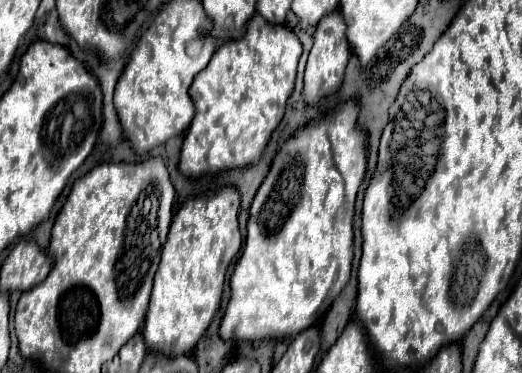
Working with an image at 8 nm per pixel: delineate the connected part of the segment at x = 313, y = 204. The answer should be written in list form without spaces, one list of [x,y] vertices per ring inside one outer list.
[[[340,103],[332,113],[328,113],[328,117],[300,127],[276,153],[270,173],[260,185],[248,211],[246,245],[230,279],[232,293],[220,325],[222,339],[254,341],[296,337],[326,313],[342,287],[348,283],[352,267],[354,203],[368,167],[368,135],[360,129],[358,117],[358,103]]]

